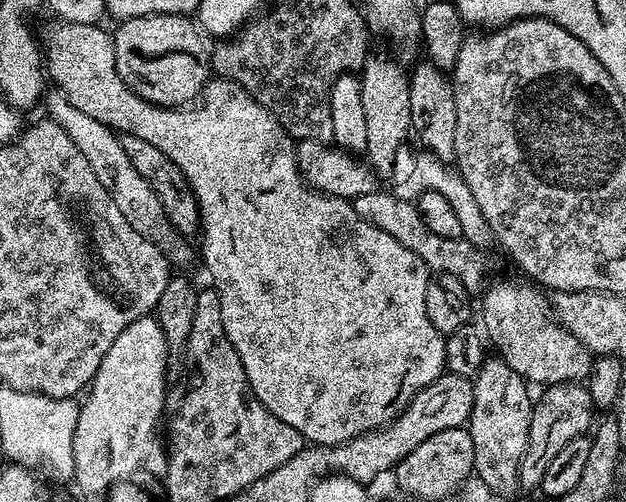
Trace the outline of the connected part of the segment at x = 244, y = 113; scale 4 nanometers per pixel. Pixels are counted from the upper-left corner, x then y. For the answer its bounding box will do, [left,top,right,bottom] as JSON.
[41,19,447,445]

